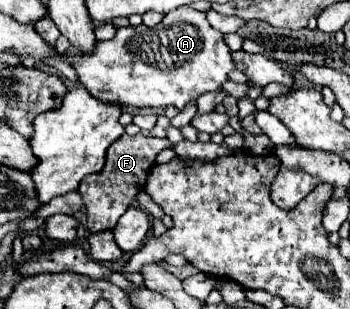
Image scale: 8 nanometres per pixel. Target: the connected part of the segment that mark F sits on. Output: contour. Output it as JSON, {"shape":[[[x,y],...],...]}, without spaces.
{"shape":[[[124,133],[120,139],[116,139],[116,143],[112,143],[112,147],[108,147],[106,165],[96,175],[96,181],[82,181],[78,187],[78,193],[82,195],[82,203],[86,209],[86,227],[90,233],[98,233],[98,231],[116,227],[116,221],[130,207],[132,199],[144,189],[148,171],[154,165],[156,155],[170,145],[168,139],[146,137],[142,133],[138,135]]]}

